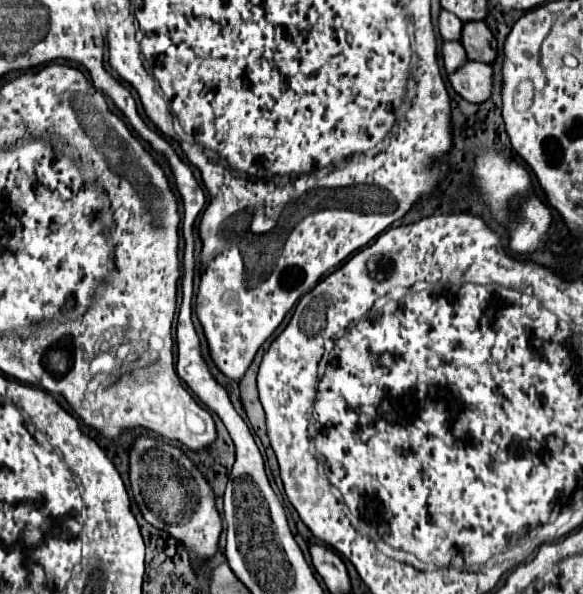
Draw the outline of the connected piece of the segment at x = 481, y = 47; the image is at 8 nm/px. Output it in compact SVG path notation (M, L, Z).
M466 21L460 43L472 61L492 63L496 57L496 41L484 21Z

